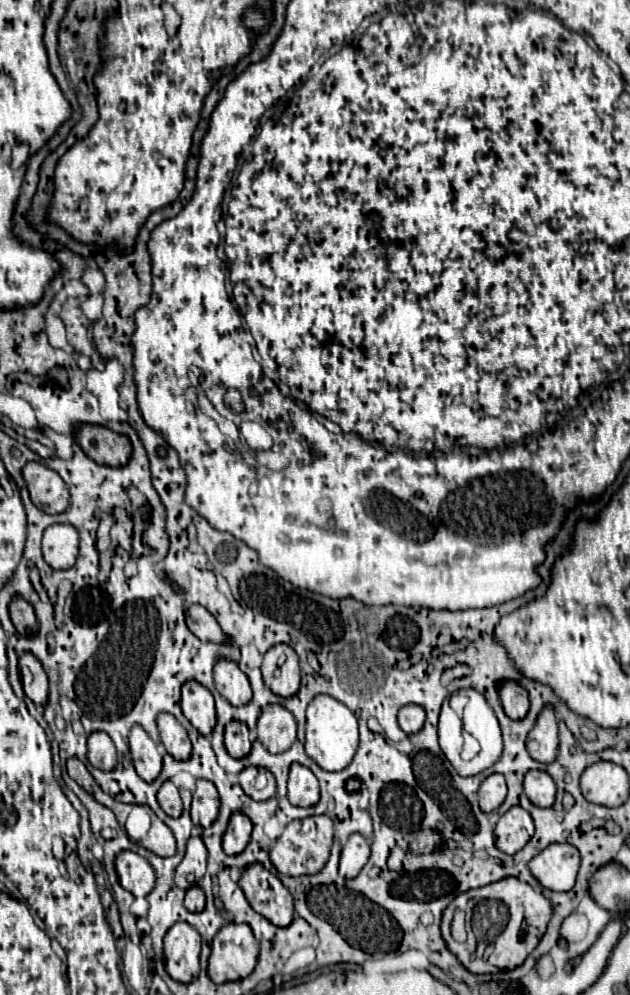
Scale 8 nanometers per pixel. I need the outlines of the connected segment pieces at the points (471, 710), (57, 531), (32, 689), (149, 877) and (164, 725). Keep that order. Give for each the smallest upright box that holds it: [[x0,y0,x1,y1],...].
[[439,689,503,777],[43,525,79,569],[19,653,49,705],[115,851,155,897],[157,715,191,761]]

